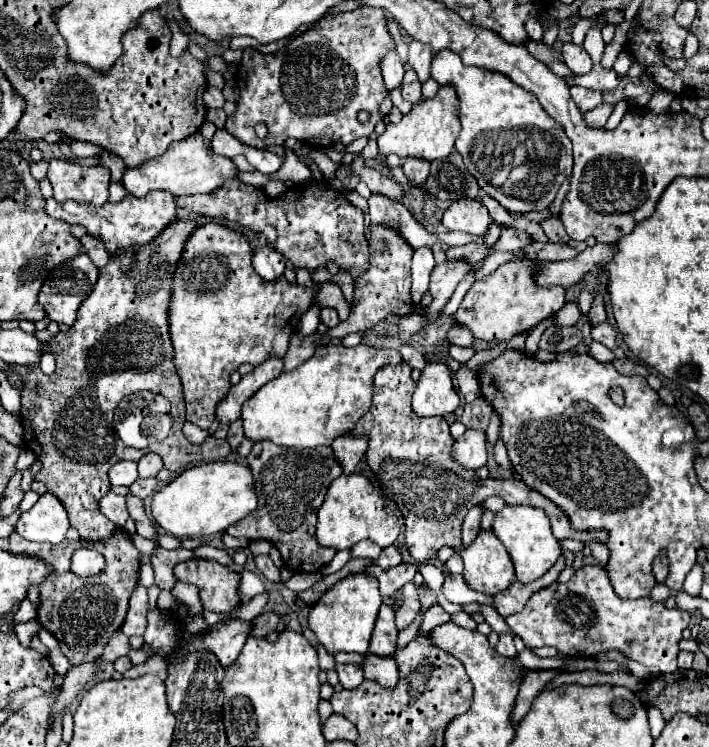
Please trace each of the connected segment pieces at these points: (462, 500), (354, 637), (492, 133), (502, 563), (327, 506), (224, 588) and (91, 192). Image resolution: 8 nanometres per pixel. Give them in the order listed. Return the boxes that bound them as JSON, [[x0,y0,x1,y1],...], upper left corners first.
[[352,363,608,563],[308,573,382,653],[430,49,572,211],[462,531,514,595],[316,473,400,551],[174,559,240,613],[48,159,110,207]]

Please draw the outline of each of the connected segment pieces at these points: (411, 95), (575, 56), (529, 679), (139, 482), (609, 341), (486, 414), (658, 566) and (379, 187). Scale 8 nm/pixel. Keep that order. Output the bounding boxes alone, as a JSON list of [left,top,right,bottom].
[[402,81,422,105],[562,43,592,75],[510,671,560,725],[130,477,158,499],[592,323,616,349],[460,405,492,429],[654,557,668,583],[350,155,404,201]]

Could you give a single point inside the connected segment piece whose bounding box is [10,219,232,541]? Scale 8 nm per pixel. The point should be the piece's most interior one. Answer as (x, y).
(119, 344)

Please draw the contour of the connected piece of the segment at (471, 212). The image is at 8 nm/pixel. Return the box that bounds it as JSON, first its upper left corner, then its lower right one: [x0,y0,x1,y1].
[442,199,490,235]

